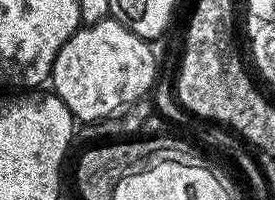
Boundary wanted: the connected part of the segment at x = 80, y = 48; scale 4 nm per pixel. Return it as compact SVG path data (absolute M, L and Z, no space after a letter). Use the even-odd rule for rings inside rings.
M111 19L85 24L58 51L52 64L51 88L77 122L113 116L139 97L148 97L157 84L156 57L148 45L145 38Z

